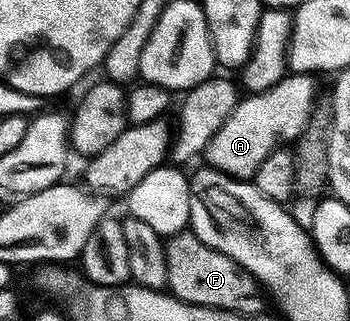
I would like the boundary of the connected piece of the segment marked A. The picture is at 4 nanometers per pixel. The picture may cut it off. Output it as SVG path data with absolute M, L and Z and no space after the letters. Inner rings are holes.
M290 74L279 85L275 85L262 95L250 94L242 98L231 113L231 117L215 133L215 137L205 150L203 159L214 171L221 171L232 179L242 181L256 180L259 165L271 157L271 153L296 144L308 129L312 115L319 104L317 83L312 74ZM290 143L290 144L289 144Z

